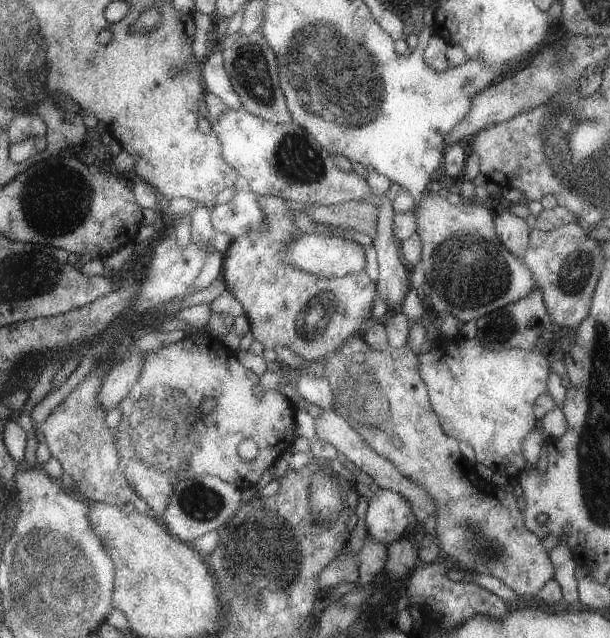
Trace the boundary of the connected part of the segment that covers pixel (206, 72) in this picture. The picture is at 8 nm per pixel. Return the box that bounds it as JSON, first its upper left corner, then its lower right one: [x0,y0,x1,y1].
[203,49,247,109]

